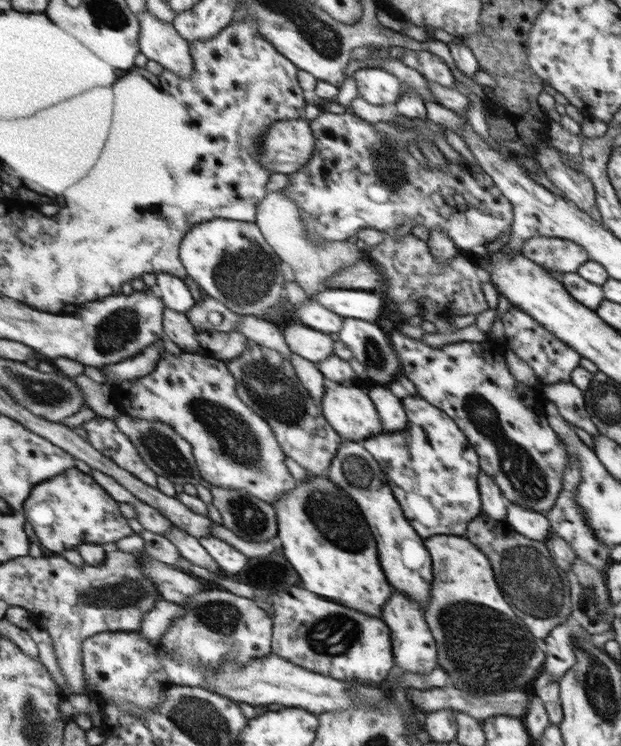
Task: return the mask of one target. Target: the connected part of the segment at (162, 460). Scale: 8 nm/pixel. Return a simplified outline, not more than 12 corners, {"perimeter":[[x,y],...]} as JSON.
{"perimeter":[[115,419],[159,476],[202,484],[193,444],[174,426]]}

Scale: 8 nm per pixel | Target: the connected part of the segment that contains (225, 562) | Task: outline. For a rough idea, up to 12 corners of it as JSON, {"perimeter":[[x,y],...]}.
{"perimeter":[[213,535],[200,538],[220,567],[238,574],[250,558]]}

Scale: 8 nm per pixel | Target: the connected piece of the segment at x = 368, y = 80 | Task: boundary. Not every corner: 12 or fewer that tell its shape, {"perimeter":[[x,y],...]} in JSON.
{"perimeter":[[380,67],[354,72],[370,104],[398,104],[400,80]]}

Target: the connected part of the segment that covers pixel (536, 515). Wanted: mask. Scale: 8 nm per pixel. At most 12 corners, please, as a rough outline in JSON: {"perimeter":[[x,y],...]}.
{"perimeter":[[507,503],[507,524],[544,541],[552,528],[544,513]]}

